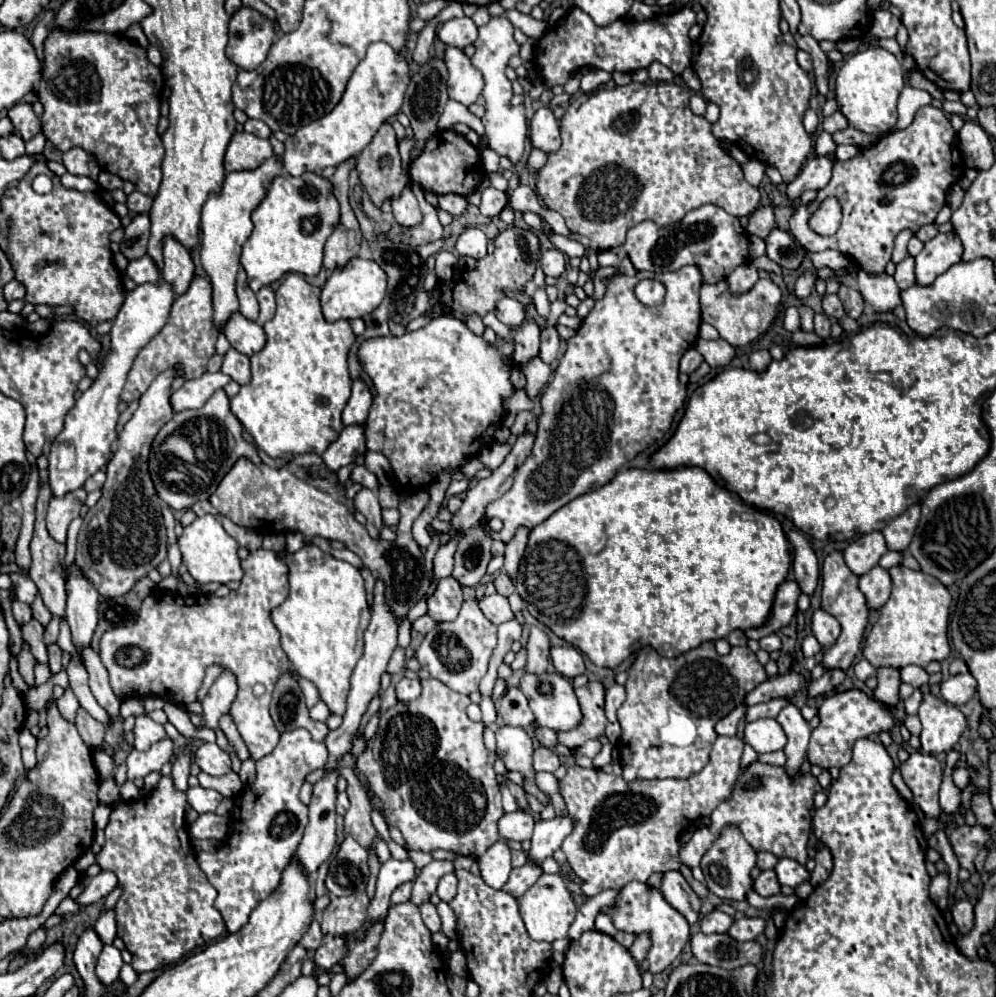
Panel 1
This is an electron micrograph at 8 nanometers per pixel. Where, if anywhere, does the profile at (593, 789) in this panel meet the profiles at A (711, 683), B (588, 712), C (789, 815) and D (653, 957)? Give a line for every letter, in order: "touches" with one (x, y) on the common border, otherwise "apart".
A: touches (674, 777)
B: apart
C: touches (727, 796)
D: touches (630, 881)

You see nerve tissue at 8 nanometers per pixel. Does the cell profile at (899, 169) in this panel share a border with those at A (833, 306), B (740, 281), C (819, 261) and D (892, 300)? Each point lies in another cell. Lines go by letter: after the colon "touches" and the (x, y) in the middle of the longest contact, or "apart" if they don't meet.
A: apart
B: apart
C: touches (833, 249)
D: touches (871, 272)

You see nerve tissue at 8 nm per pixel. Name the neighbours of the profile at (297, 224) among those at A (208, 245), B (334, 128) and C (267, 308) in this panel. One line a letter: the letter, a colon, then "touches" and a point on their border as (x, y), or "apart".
A: touches (251, 218)
B: touches (301, 174)
C: touches (262, 286)

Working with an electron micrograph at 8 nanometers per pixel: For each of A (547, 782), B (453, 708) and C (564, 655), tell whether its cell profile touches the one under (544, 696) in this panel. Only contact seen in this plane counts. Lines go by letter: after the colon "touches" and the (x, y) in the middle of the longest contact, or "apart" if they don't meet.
A: apart
B: apart
C: touches (562, 675)

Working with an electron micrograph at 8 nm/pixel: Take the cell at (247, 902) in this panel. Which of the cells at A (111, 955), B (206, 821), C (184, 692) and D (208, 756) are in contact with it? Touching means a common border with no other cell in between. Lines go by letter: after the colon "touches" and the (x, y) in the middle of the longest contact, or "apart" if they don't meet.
A: apart
B: touches (228, 831)
C: touches (272, 749)
D: apart

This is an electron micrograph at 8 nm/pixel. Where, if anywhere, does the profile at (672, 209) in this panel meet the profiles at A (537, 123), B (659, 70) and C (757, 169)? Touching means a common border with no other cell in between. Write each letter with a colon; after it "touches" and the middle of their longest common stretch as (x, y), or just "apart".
A: touches (560, 139)
B: touches (661, 81)
C: touches (745, 178)

